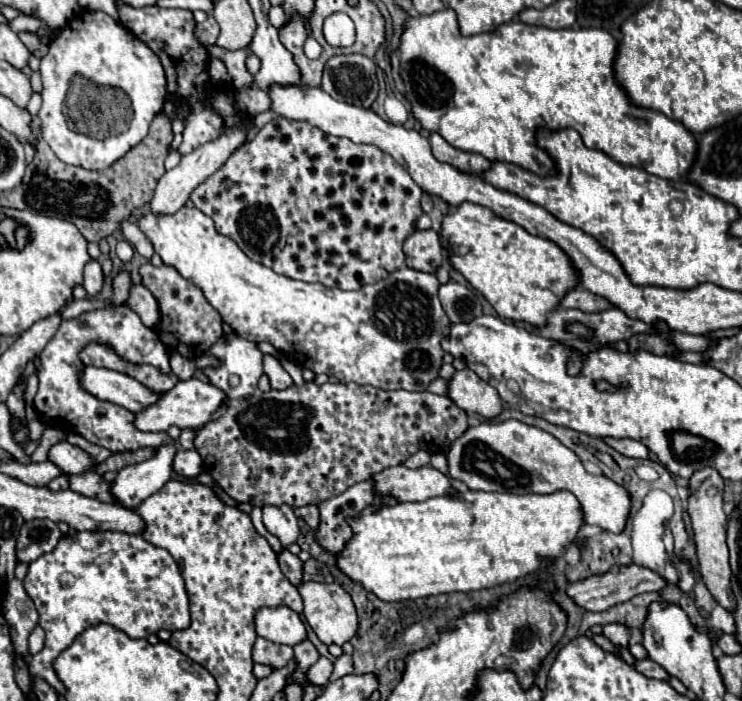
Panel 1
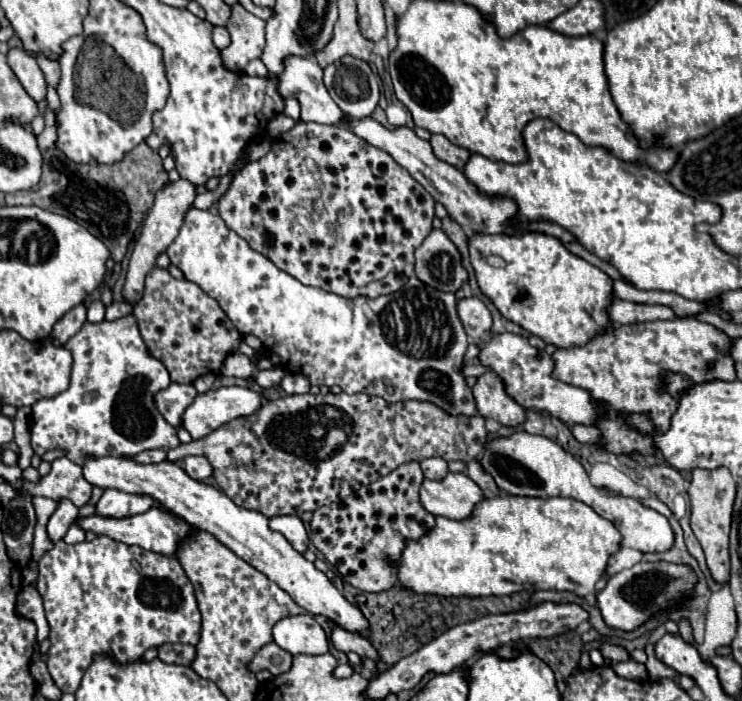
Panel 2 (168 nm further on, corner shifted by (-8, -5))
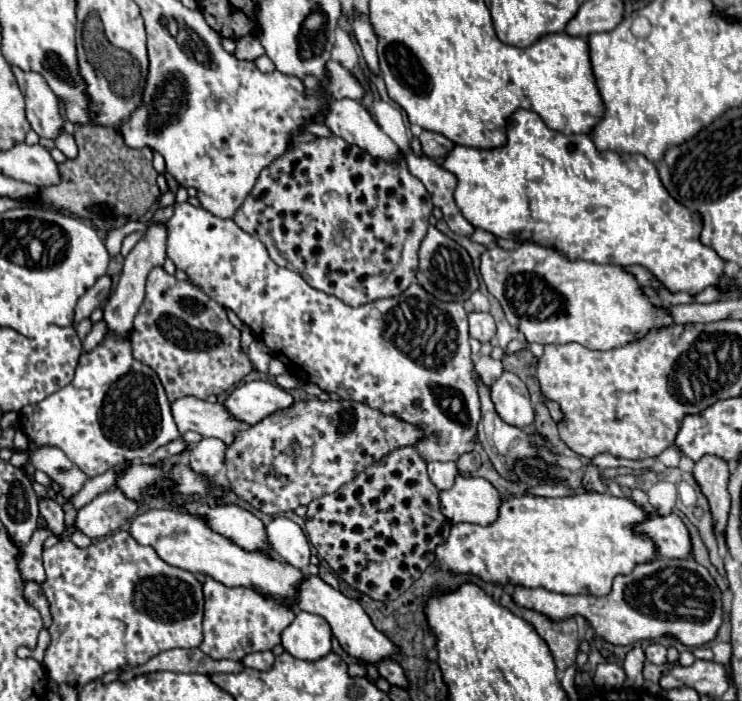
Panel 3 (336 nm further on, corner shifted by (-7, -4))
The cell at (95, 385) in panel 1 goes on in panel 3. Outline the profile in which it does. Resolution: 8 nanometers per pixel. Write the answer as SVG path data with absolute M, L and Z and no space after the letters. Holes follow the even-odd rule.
M192 396L172 402L172 414L182 434L186 430L194 430L202 436L220 438L224 444L232 444L236 432L250 428L242 420L232 420L232 416L224 412L222 404L210 404L206 400L198 400Z

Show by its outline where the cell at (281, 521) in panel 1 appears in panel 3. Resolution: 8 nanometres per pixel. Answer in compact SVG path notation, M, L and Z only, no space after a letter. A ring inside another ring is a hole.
M274 518L268 526L266 526L266 534L268 534L268 544L270 548L288 564L292 564L294 568L306 570L306 566L310 564L310 544L306 534L302 532L302 528L292 522L290 518Z

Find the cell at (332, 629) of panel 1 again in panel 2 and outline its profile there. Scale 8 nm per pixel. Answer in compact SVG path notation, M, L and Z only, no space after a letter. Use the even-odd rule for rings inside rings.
M333 623L333 631L331 631L331 643L335 645L335 649L339 651L355 651L361 657L369 657L373 661L377 661L377 651L373 649L371 641L367 637L363 637L361 633L353 633L347 629L341 629L339 625Z

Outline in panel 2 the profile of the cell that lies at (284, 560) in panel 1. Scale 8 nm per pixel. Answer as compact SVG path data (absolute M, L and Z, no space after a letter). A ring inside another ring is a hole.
M85 457L83 477L91 485L101 489L115 487L125 493L139 493L153 497L159 505L183 517L187 523L209 531L235 555L239 555L243 561L247 561L249 565L265 573L271 581L275 581L281 589L285 589L295 599L295 603L307 609L309 613L323 615L349 631L359 631L361 635L369 635L369 627L363 613L335 589L335 585L327 579L325 573L315 569L311 561L307 561L301 553L297 553L281 533L269 529L269 521L265 515L235 505L219 489L191 479L177 463L163 461L157 465L143 465L119 457Z

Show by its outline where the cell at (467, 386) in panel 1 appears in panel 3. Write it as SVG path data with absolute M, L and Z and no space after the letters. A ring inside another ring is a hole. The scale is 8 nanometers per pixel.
M504 372L492 386L492 402L496 404L496 412L498 416L508 422L508 424L514 424L514 426L530 426L532 420L534 420L534 408L530 404L530 394L528 394L528 388L526 384L512 372Z

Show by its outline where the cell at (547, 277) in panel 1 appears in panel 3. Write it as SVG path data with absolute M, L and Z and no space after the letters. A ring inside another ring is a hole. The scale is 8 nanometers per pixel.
M522 244L514 250L502 250L498 246L488 248L482 254L480 272L490 294L496 296L502 304L510 326L518 328L530 344L538 342L546 346L578 342L590 350L612 350L644 338L652 328L668 328L674 324L672 314L666 308L656 306L642 292L642 286L636 282L636 278L618 264L594 264L584 260L570 262L550 248L538 244Z

